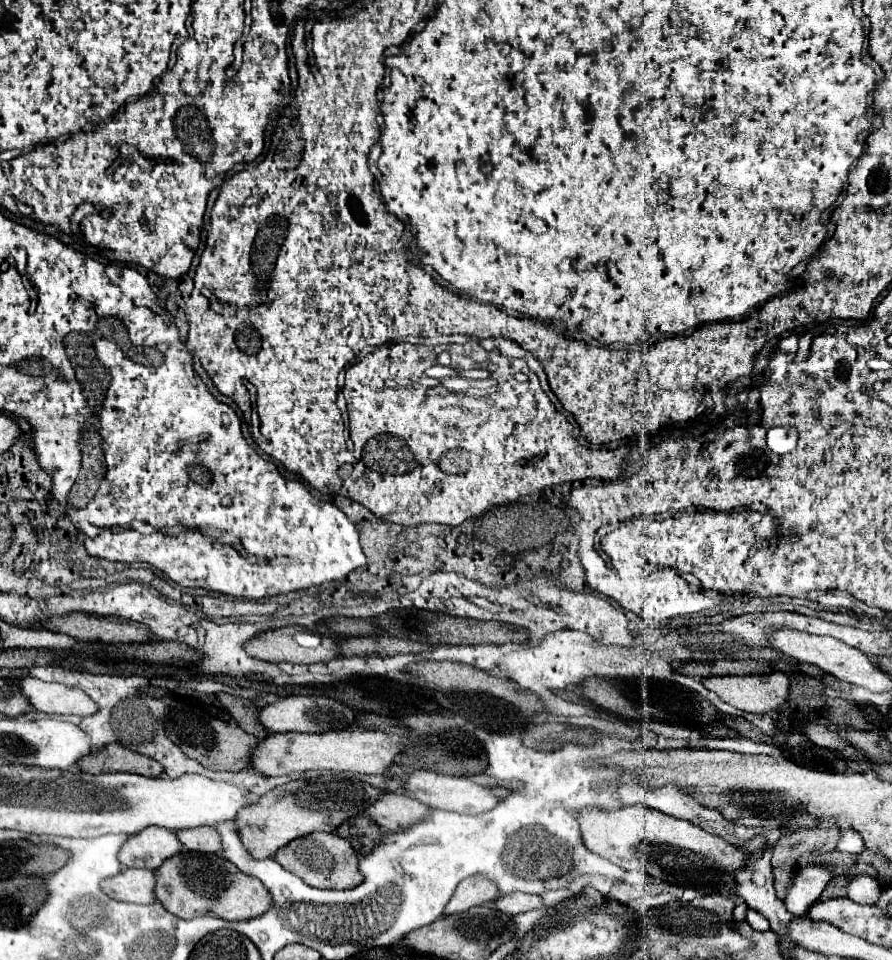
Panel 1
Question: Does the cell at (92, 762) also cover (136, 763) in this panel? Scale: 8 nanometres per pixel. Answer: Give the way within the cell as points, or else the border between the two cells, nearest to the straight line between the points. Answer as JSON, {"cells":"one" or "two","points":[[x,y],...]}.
{"cells":"one","points":[[108,759]]}

